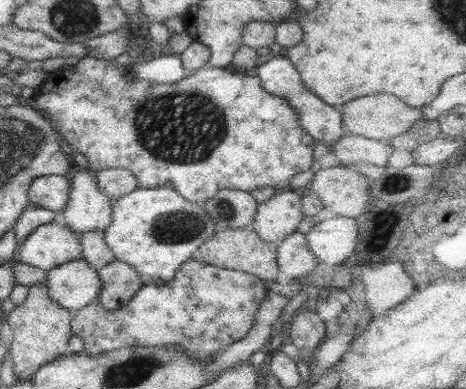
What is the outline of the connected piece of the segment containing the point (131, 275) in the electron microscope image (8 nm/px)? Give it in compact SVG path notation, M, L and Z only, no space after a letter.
M116 259L100 268L97 271L97 276L102 289L100 289L96 302L105 311L122 308L128 304L136 291L147 283L147 281L140 279L128 264Z

